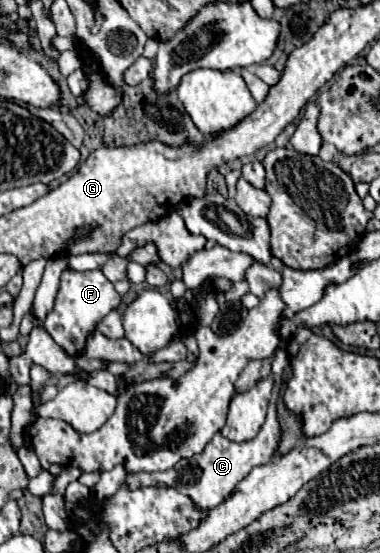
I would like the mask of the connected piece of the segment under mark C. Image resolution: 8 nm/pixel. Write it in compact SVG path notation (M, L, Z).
M282 349L275 352L274 361L272 361L272 373L274 373L274 393L272 393L272 401L268 407L268 417L266 423L262 425L260 433L244 443L232 443L228 439L224 439L220 433L214 435L214 439L204 447L202 453L190 457L190 459L182 459L178 461L172 469L162 471L162 473L132 473L126 477L126 487L128 489L142 489L142 487L158 487L158 485L166 485L176 489L178 493L186 495L192 499L192 503L202 509L214 509L216 505L220 505L236 487L238 481L242 481L252 467L256 465L266 465L274 455L276 455L276 447L280 441L280 423L276 419L276 399L280 397L280 390L283 384L282 371L289 365L288 354Z

